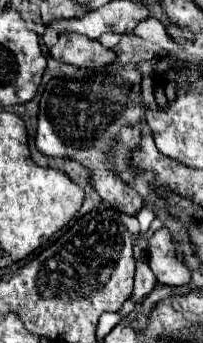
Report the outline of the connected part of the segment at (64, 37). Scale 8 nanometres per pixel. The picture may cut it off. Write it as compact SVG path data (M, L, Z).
M61 34L49 54L55 60L81 68L103 68L117 58L113 50L103 48L101 42L89 40L81 34Z

